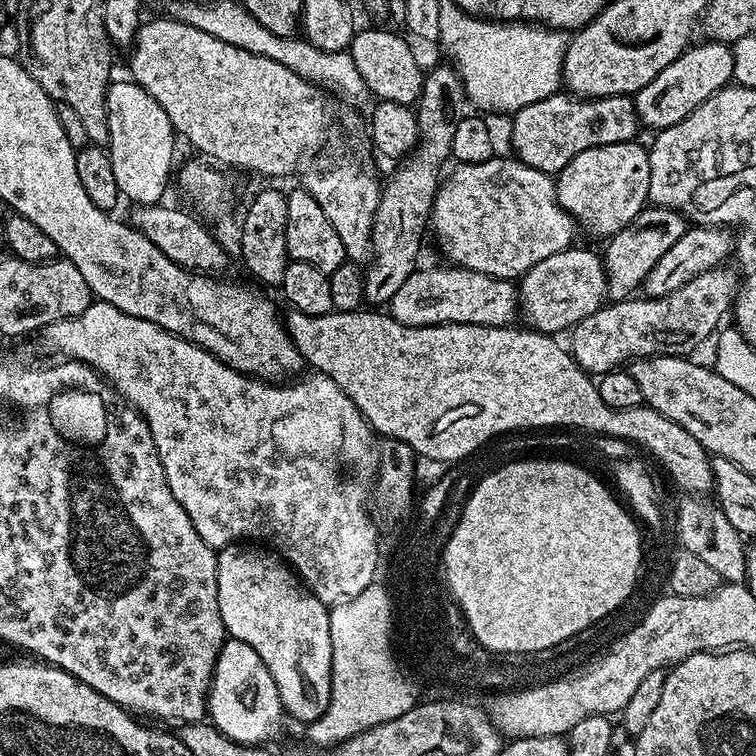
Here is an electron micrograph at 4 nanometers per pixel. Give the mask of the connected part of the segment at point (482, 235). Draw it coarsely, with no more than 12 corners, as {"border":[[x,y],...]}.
{"border":[[456,164],[431,231],[457,268],[515,281],[573,247],[553,177]]}

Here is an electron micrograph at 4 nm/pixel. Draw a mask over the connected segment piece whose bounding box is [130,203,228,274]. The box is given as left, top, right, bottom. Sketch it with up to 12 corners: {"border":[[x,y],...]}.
{"border":[[133,207],[130,223],[170,262],[224,274],[224,248],[191,211]]}

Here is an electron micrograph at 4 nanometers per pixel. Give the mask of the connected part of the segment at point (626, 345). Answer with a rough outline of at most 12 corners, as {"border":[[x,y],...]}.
{"border":[[735,267],[665,296],[605,303],[570,329],[589,374],[711,341]]}

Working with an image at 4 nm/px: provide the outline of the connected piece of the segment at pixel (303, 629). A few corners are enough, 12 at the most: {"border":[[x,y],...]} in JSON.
{"border":[[275,551],[216,552],[224,631],[284,711],[332,693],[329,605]]}

